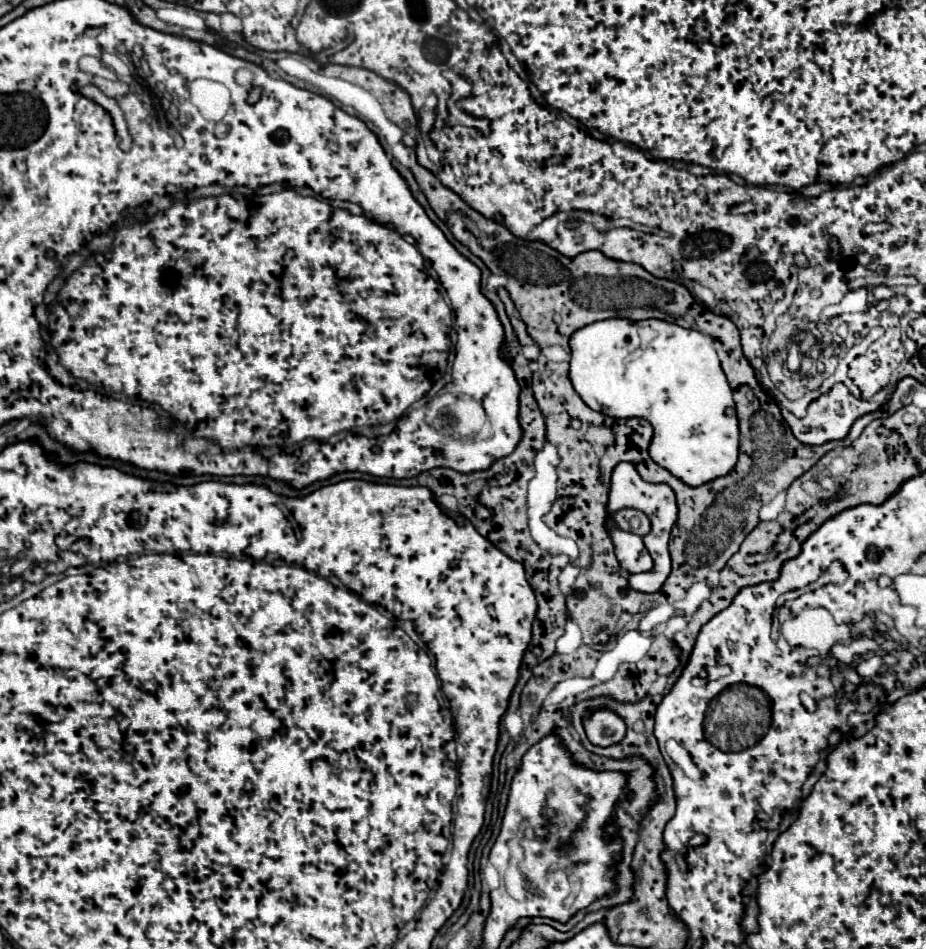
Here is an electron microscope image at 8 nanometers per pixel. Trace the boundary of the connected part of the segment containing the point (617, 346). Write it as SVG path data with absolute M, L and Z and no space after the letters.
M626 318L600 320L596 324L588 324L588 328L580 328L580 332L574 332L570 340L570 380L576 392L592 410L606 416L638 416L648 420L654 428L654 438L650 444L652 460L680 478L684 484L696 488L726 476L738 462L738 418L732 390L720 368L712 338L698 330L688 330L664 320L648 320L648 326L656 330L656 336L646 346L642 346L636 324Z

